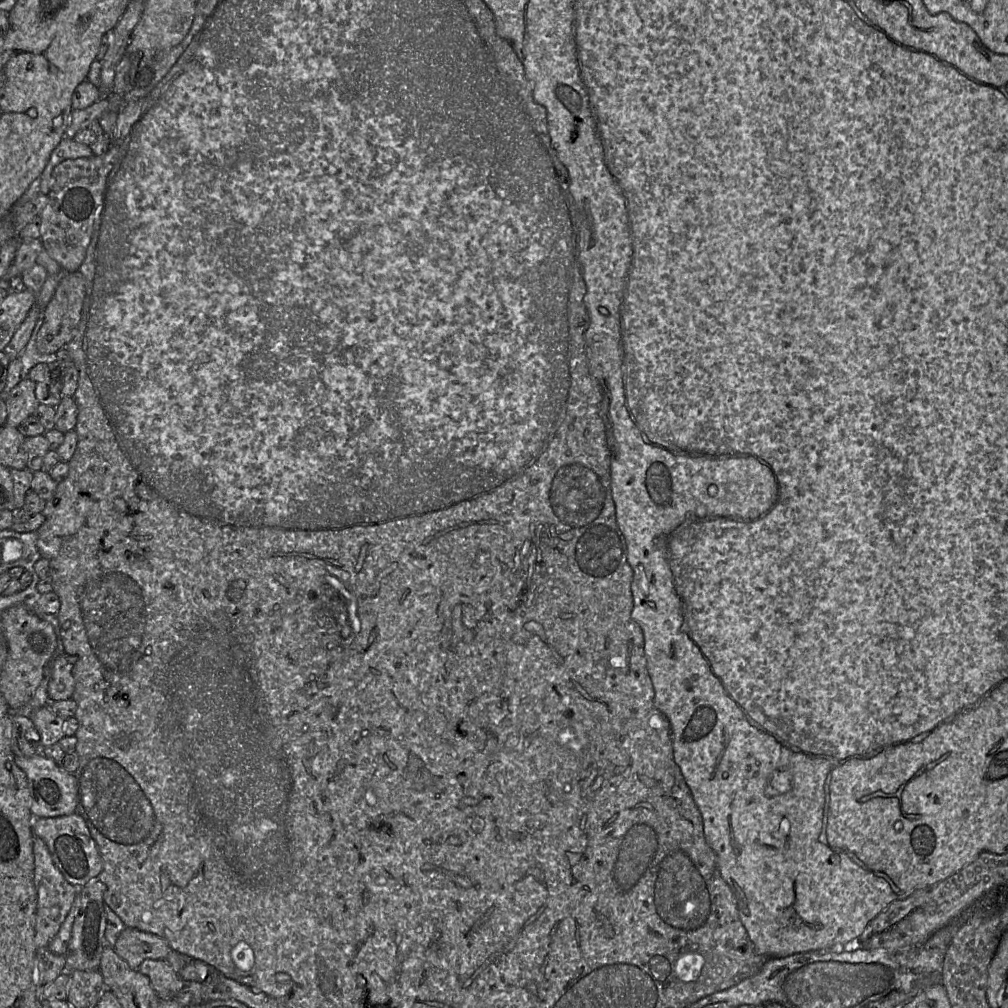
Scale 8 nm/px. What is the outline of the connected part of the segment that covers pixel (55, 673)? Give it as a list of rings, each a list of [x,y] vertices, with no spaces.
[[[63,653],[57,656],[51,664],[47,693],[50,702],[72,698],[75,689],[73,666],[76,657]]]

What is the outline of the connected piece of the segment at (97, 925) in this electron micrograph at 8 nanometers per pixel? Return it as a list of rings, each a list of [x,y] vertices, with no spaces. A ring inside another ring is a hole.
[[[94,879],[78,889],[80,894],[80,909],[75,918],[71,939],[68,944],[66,957],[66,972],[98,970],[101,956],[107,942],[105,940],[106,917],[104,909],[105,885]]]

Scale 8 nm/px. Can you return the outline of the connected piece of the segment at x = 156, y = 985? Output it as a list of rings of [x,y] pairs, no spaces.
[[[144,960],[138,972],[149,978],[156,996],[164,1000],[175,1000],[185,1006],[203,1003],[203,987],[196,981],[180,977],[165,960]]]

